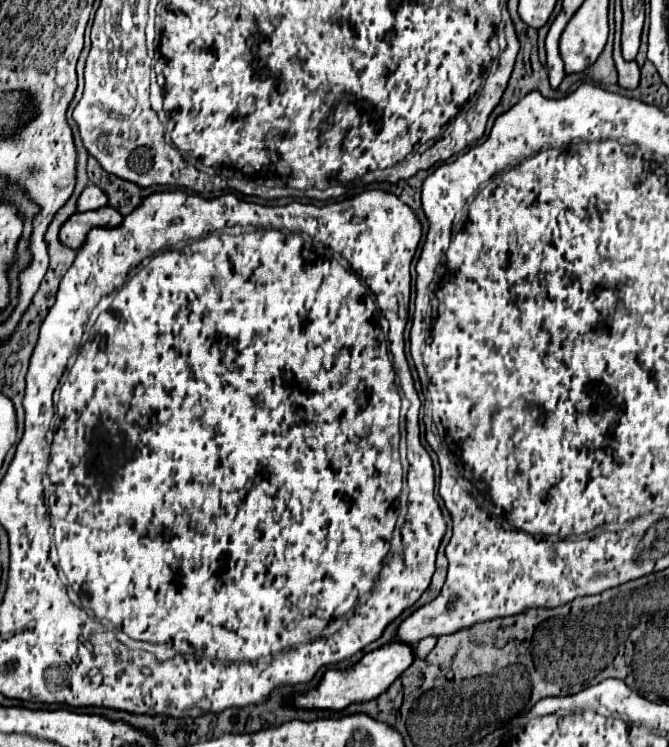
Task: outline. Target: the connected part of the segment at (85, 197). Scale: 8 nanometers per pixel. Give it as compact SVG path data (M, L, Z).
M89 185L77 201L79 211L95 211L95 209L101 209L105 205L107 205L107 195L95 185Z

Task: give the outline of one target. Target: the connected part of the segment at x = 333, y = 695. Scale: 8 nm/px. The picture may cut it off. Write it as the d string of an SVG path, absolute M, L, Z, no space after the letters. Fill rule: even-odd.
M387 643L367 655L359 663L349 669L329 669L319 681L317 689L309 689L307 693L295 693L289 699L289 705L301 711L313 709L331 709L341 711L353 703L363 703L379 697L409 665L413 663L413 647L403 647L403 643Z

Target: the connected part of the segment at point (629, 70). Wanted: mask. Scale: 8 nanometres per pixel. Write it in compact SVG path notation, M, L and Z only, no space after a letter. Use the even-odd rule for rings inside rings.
M615 43L613 49L613 59L615 59L615 67L619 71L619 85L623 89L635 89L639 85L639 67L635 61L625 61L621 57L621 43Z

